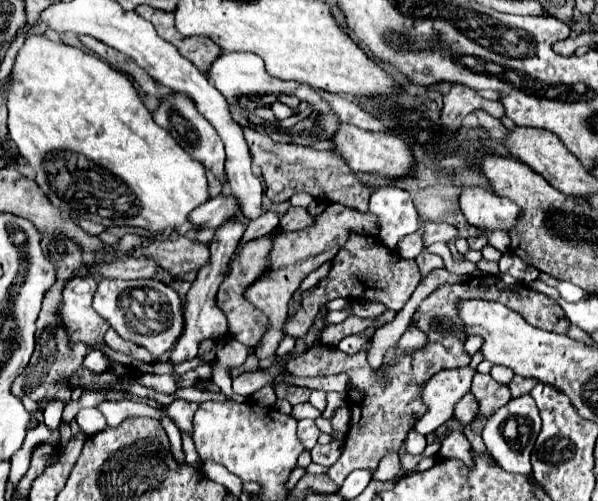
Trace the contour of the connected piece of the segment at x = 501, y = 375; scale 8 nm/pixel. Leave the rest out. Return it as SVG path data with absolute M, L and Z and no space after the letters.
M493 366L493 368L491 368L491 376L493 376L497 382L507 384L507 382L511 380L511 376L513 376L513 370L511 370L511 368L505 368L505 366Z

